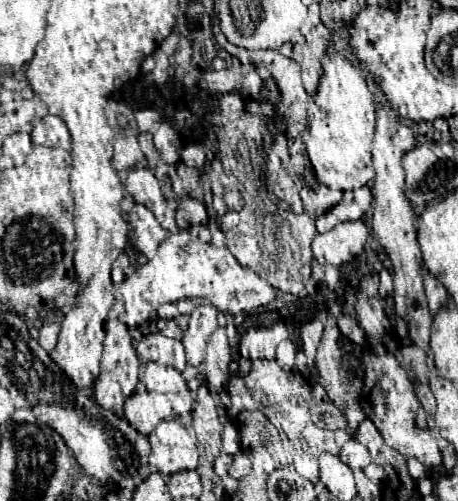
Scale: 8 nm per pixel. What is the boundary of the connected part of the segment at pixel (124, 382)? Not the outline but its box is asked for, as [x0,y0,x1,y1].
[93,319,139,417]

